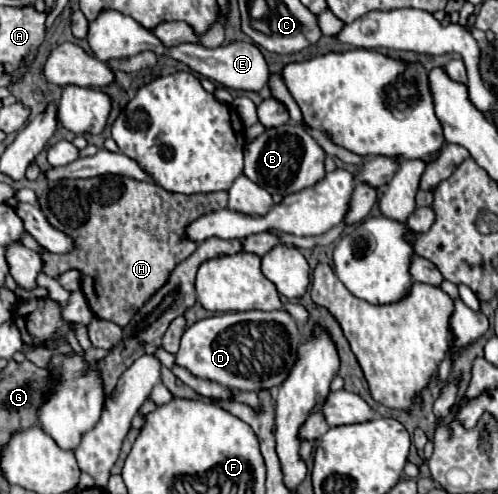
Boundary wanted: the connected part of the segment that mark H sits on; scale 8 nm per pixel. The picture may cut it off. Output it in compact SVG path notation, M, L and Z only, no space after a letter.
M109 175L109 177L93 177L93 179L61 179L39 197L39 205L49 225L67 233L75 243L75 249L65 255L41 253L43 259L41 271L49 277L57 277L57 273L63 273L65 269L75 269L75 267L81 269L83 273L81 289L87 297L91 311L99 319L107 319L125 327L133 319L133 315L169 281L171 271L195 251L197 245L193 245L191 241L181 241L181 229L185 229L189 221L201 217L201 213L225 209L227 191L197 193L185 197L179 193L169 193L151 181L137 181L131 177Z

